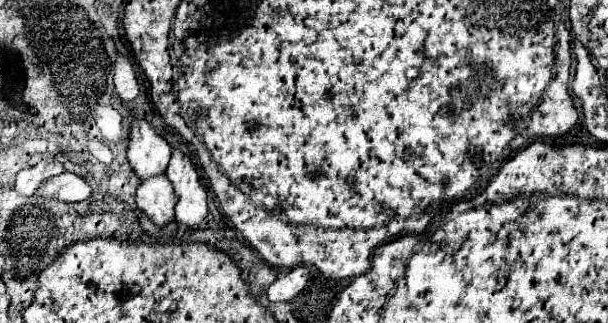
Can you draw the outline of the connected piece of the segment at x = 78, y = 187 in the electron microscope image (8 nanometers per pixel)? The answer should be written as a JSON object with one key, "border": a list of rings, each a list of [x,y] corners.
{"border":[[[63,172],[59,178],[51,178],[47,186],[41,186],[35,194],[43,198],[57,198],[63,202],[81,202],[91,196],[93,188],[85,182],[85,178],[73,174],[73,172]]]}

